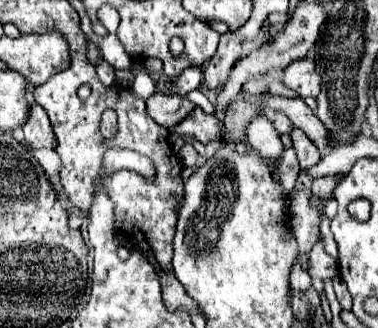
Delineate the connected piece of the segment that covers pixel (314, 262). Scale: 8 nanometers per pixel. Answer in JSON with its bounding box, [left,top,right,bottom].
[308,240,338,280]

